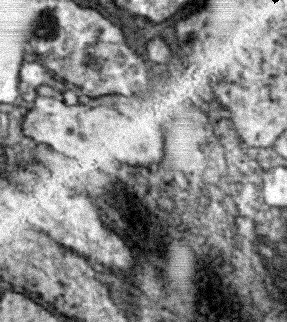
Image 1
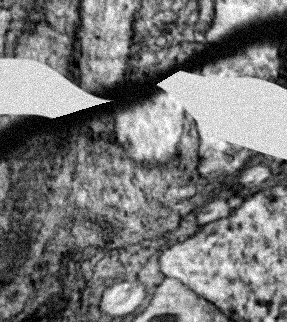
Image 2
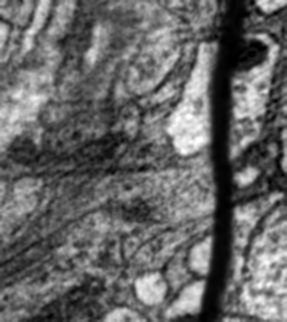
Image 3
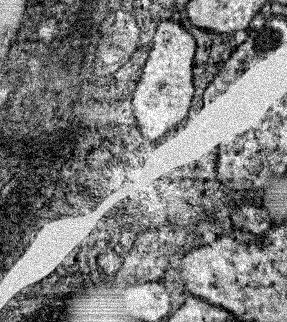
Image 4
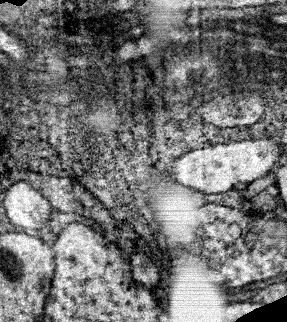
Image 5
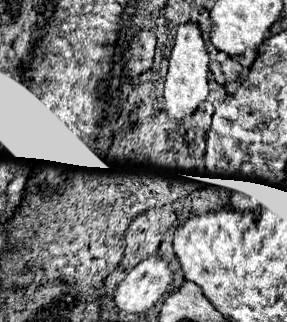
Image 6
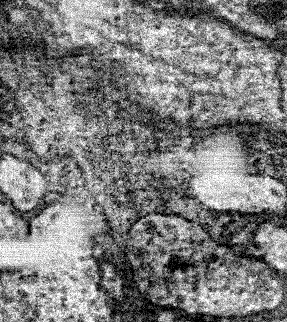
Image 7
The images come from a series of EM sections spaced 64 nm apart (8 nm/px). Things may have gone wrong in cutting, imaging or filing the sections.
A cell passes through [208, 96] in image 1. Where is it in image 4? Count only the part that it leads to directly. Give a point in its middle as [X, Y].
[254, 219]

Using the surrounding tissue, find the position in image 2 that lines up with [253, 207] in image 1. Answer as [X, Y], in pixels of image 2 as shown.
[93, 282]

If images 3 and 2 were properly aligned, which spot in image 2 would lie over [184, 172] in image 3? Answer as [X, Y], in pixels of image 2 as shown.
[140, 179]

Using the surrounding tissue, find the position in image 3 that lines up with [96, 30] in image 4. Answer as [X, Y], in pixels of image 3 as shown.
[134, 45]

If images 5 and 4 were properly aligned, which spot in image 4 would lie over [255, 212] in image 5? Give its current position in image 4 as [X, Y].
[224, 64]

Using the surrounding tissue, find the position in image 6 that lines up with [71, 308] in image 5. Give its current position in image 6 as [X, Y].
[242, 303]

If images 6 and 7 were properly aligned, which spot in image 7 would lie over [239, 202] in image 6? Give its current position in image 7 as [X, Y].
[104, 264]

